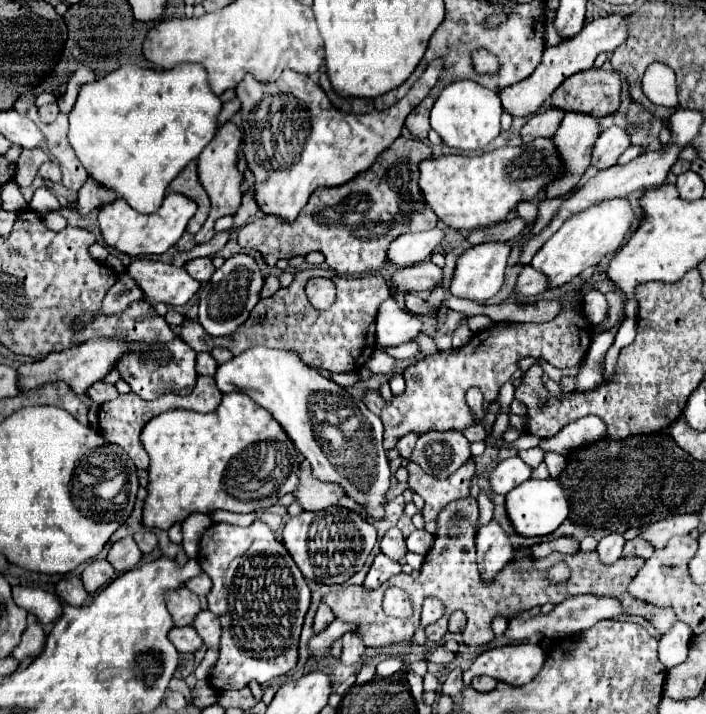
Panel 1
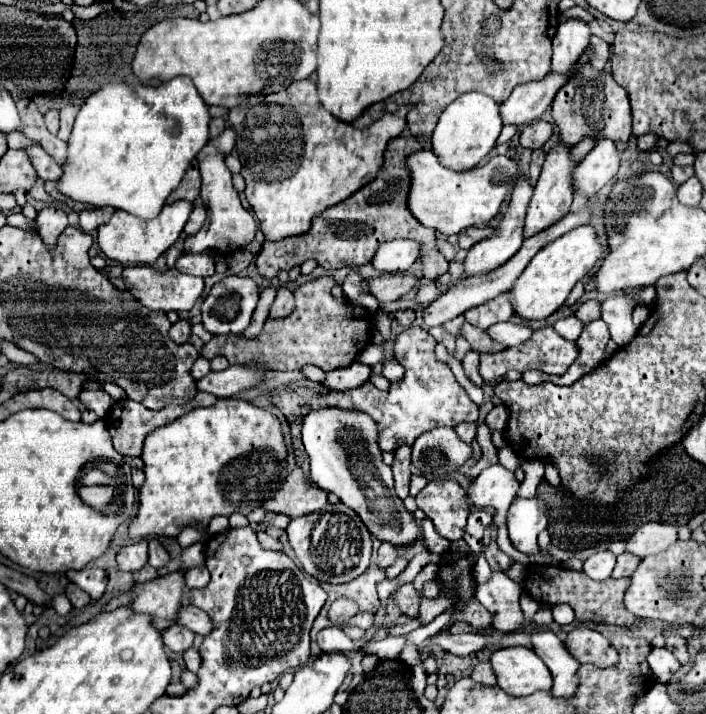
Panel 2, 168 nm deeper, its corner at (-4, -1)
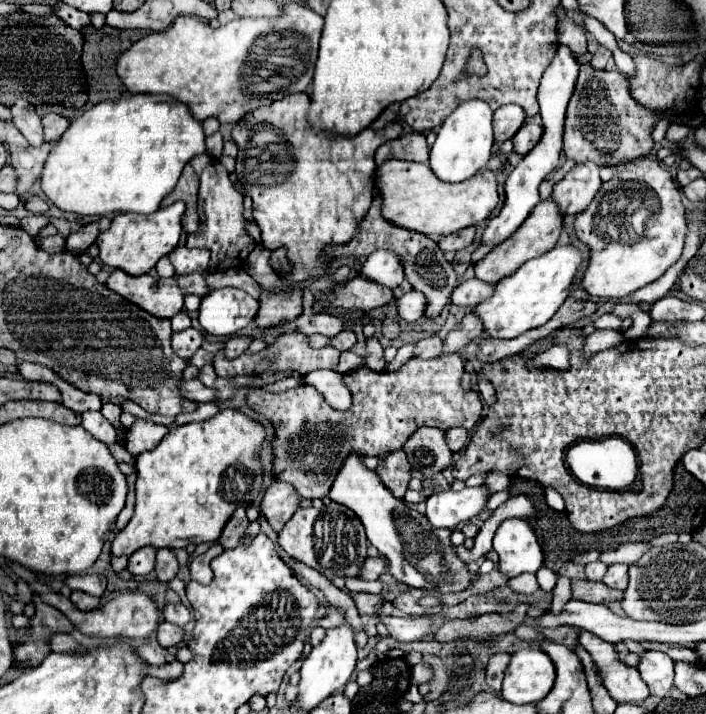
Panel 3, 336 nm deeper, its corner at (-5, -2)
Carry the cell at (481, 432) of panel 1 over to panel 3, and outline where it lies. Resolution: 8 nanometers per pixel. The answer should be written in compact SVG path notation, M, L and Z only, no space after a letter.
M449 429L449 431L447 431L447 443L449 443L449 449L461 451L461 449L465 449L467 441L469 441L467 429Z

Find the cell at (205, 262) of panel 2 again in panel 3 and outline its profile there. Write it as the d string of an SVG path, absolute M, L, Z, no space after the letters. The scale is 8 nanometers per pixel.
M177 247L177 249L173 249L173 253L169 253L169 259L171 259L177 275L205 273L209 269L209 251L207 249Z

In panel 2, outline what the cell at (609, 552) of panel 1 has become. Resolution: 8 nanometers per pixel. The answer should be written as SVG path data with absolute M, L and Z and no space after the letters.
M600 550L584 562L582 570L592 580L606 580L606 578L610 578L610 574L614 570L614 564L616 564L616 556L608 550Z

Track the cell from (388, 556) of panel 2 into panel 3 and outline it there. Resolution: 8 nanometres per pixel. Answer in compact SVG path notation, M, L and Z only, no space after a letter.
M385 557L367 559L365 565L363 565L363 571L361 571L361 577L365 581L377 581L381 577L381 573L385 571L385 567L387 567L387 559Z

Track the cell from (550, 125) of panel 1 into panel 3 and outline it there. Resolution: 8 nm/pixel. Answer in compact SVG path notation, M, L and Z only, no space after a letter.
M525 123L517 135L513 137L513 149L519 153L519 155L527 155L535 145L537 141L541 141L543 137L543 127L537 125L537 123Z

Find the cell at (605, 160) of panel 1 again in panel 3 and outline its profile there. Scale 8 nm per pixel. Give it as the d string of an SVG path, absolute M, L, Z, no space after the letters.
M593 161L579 163L555 185L553 201L565 215L577 215L593 201L599 187L599 165Z

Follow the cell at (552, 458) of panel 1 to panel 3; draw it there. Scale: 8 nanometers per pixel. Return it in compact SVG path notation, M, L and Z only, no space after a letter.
M547 487L547 489L545 489L545 497L547 497L547 505L549 505L551 509L555 509L555 511L563 511L565 501L563 501L563 497L561 497L553 487Z

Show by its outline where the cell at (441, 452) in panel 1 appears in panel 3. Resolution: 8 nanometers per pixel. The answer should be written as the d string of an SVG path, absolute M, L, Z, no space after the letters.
M417 429L403 451L409 457L413 471L421 473L425 479L445 471L453 463L453 451L447 447L445 431L441 429Z

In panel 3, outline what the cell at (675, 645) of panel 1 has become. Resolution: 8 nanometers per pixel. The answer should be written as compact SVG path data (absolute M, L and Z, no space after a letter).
M645 651L641 655L641 667L637 665L641 679L647 683L651 695L665 697L673 685L673 659L661 651Z

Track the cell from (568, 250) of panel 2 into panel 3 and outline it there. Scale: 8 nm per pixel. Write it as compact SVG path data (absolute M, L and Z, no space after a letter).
M559 245L551 249L549 253L543 253L541 257L535 257L527 263L523 263L513 275L505 277L497 287L493 297L483 301L475 307L475 313L481 317L485 331L491 337L501 339L513 339L523 335L525 331L533 327L545 325L555 311L561 307L561 303L569 295L569 287L583 263L583 253L575 245Z

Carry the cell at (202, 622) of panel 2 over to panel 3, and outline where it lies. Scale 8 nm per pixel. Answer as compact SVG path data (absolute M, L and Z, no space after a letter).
M167 603L163 609L163 617L165 617L165 621L169 621L173 625L185 627L191 619L191 613L183 603Z

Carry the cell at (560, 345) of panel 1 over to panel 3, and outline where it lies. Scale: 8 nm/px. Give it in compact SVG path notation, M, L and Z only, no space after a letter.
M459 354L441 355L427 361L423 361L421 357L411 357L401 369L393 373L375 373L369 367L347 373L345 381L353 395L353 405L347 411L331 409L313 387L303 383L283 393L267 393L263 389L253 389L247 395L247 403L255 411L263 413L275 425L273 447L277 459L273 463L273 473L277 475L277 479L291 483L305 499L321 499L329 493L333 477L337 475L337 469L341 467L345 453L359 451L361 455L387 457L389 453L403 449L407 439L421 427L437 427L443 431L451 427L465 427L465 429L477 427L483 405L473 389L463 389L461 386L464 372L464 363Z

